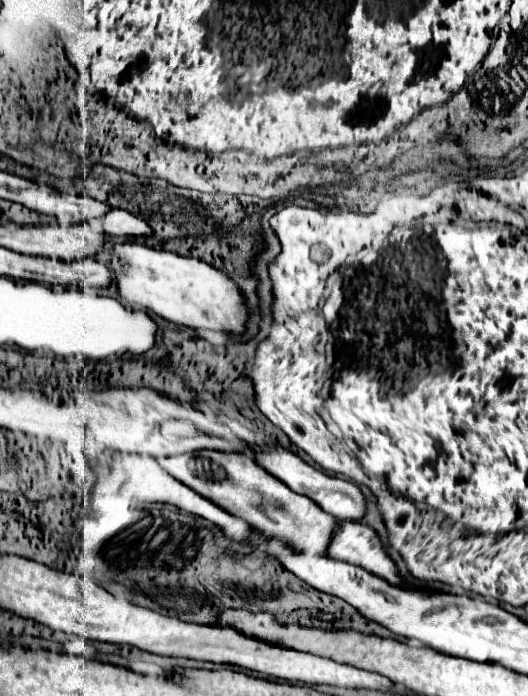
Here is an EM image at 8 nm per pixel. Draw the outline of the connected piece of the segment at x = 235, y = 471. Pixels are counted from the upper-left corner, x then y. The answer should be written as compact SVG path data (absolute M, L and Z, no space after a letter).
M201 449L161 457L157 461L175 479L191 485L191 489L203 493L203 497L211 497L211 501L223 505L223 509L229 513L251 521L251 525L257 525L257 529L271 533L271 537L283 537L285 541L299 545L299 549L311 549L311 553L327 553L327 537L331 537L331 525L335 525L335 519L319 509L319 505L315 505L311 499L291 491L287 485L277 481L277 477L255 465L249 455Z

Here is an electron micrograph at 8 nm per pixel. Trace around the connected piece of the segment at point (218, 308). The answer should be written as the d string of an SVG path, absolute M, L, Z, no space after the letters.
M139 243L115 245L113 255L113 287L127 307L141 309L149 315L157 315L187 327L205 327L221 333L241 333L245 329L245 323L237 323L247 317L243 297L223 271L217 271L199 259L179 257L177 253Z

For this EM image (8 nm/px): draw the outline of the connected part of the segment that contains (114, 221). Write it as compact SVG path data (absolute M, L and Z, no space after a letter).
M109 209L109 213L99 217L99 227L105 233L117 235L117 237L149 235L151 233L147 223L143 223L139 217L133 217L131 213L123 211L123 209Z

